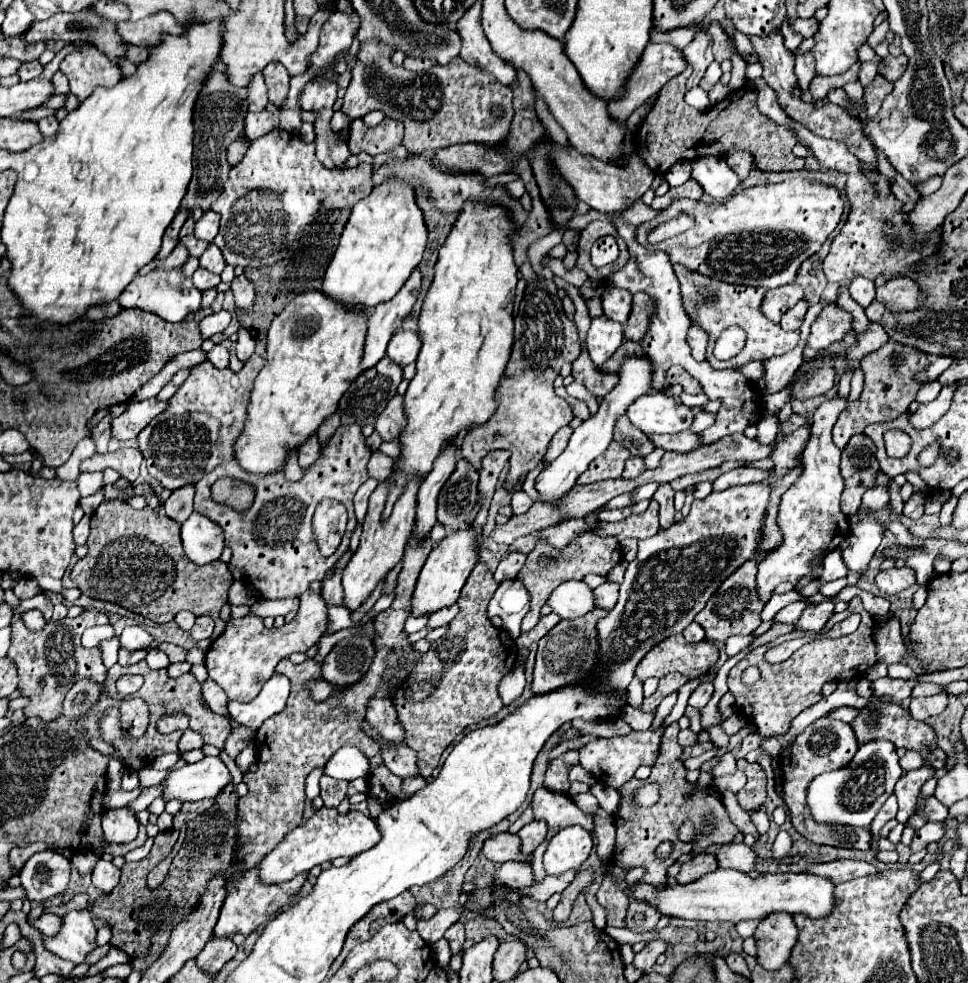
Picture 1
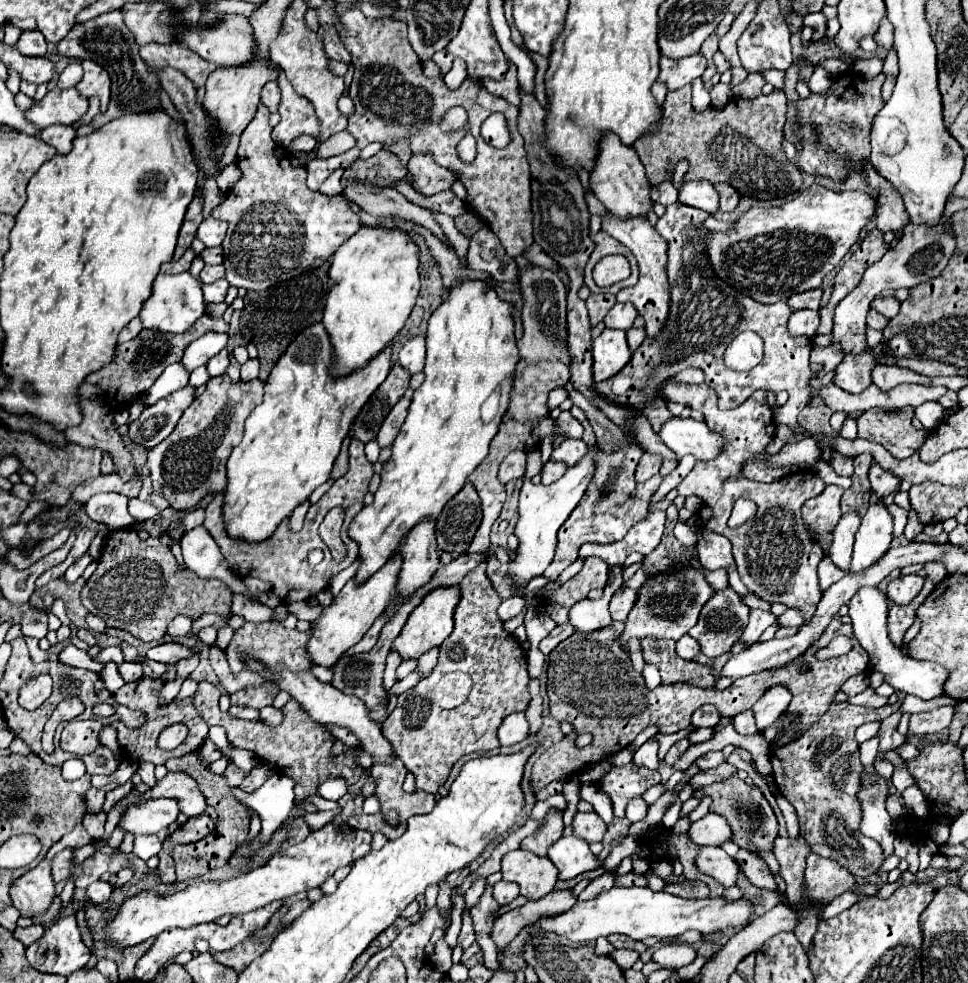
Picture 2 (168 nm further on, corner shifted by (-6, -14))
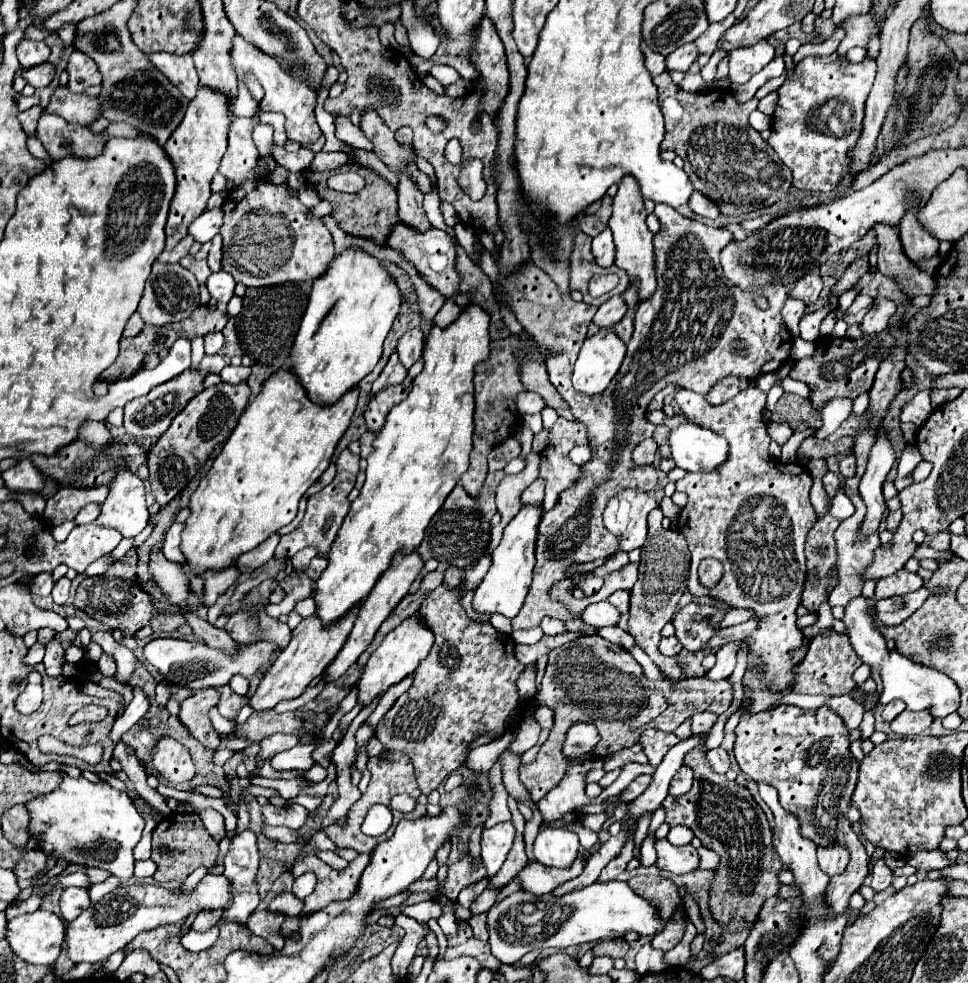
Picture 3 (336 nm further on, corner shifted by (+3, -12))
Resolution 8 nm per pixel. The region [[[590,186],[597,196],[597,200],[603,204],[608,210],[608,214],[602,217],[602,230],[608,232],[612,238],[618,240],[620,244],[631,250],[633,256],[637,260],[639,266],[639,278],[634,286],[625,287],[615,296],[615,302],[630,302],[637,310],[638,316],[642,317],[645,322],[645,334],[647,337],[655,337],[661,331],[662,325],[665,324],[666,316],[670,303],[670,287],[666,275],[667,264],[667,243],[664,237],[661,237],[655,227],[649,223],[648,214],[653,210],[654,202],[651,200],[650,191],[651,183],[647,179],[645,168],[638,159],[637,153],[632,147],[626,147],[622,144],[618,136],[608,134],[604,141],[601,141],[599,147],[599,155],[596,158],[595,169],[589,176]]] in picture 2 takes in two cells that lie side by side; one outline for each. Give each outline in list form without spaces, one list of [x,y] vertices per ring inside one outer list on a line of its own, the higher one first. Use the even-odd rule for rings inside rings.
[[[608,134],[604,141],[601,141],[595,169],[590,173],[589,180],[597,200],[612,216],[616,216],[619,220],[638,217],[648,219],[648,214],[653,210],[654,205],[650,196],[652,185],[635,150],[622,144],[618,136]]]
[[[608,213],[602,219],[602,230],[608,232],[620,244],[629,248],[639,266],[639,282],[634,286],[625,287],[619,291],[615,296],[615,302],[630,302],[633,304],[638,316],[641,316],[645,322],[645,334],[647,334],[647,337],[655,337],[661,331],[662,325],[665,324],[670,303],[670,287],[666,275],[667,243],[664,237],[661,237],[655,231],[655,227],[649,223],[649,219],[638,217],[619,220],[616,216],[612,216],[611,213]]]

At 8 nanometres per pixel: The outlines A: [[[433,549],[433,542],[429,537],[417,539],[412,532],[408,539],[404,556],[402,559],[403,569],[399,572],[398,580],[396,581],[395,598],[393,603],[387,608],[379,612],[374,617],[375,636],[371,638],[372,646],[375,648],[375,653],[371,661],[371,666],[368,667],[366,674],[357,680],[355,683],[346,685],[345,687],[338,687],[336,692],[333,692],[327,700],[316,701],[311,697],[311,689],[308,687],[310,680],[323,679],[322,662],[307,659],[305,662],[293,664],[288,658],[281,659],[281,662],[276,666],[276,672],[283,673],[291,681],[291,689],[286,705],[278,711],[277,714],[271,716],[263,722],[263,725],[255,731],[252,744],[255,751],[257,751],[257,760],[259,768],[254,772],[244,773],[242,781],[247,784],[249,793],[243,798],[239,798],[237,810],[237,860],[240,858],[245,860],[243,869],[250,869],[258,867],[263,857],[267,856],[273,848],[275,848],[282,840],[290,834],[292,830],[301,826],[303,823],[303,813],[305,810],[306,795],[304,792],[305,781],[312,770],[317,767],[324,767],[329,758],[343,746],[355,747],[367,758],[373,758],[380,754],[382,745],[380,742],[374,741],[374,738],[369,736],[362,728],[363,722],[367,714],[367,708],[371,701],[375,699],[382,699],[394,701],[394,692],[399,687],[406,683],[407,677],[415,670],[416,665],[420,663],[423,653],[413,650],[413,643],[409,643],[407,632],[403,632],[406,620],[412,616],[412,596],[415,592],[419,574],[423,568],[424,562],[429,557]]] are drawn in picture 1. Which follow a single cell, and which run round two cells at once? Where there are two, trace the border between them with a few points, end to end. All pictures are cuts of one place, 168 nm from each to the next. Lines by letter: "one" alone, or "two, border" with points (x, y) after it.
A: one

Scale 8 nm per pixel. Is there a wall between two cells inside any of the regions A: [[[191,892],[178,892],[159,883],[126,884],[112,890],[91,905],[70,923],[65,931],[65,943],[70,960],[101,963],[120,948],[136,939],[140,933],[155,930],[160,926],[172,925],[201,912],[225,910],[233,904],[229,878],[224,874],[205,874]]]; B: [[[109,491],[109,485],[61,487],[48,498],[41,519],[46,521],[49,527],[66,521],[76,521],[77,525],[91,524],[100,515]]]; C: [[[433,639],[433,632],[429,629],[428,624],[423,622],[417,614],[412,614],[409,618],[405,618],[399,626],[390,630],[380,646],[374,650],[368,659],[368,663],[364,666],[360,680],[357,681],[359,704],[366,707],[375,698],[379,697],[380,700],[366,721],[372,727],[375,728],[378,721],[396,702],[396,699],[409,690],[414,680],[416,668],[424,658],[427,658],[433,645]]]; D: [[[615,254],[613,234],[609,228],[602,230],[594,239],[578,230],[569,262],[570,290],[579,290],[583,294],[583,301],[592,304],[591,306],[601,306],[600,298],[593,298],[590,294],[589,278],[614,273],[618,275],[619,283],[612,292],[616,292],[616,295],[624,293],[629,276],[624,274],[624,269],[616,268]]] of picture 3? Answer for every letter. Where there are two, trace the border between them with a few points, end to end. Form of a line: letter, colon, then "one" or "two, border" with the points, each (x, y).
A: one
B: two, border (102, 503), (87, 503), (77, 512), (75, 520)
C: two, border (414, 673), (409, 673), (403, 677), (379, 697)
D: two, border (592, 238), (590, 249), (595, 261), (604, 267), (613, 263)

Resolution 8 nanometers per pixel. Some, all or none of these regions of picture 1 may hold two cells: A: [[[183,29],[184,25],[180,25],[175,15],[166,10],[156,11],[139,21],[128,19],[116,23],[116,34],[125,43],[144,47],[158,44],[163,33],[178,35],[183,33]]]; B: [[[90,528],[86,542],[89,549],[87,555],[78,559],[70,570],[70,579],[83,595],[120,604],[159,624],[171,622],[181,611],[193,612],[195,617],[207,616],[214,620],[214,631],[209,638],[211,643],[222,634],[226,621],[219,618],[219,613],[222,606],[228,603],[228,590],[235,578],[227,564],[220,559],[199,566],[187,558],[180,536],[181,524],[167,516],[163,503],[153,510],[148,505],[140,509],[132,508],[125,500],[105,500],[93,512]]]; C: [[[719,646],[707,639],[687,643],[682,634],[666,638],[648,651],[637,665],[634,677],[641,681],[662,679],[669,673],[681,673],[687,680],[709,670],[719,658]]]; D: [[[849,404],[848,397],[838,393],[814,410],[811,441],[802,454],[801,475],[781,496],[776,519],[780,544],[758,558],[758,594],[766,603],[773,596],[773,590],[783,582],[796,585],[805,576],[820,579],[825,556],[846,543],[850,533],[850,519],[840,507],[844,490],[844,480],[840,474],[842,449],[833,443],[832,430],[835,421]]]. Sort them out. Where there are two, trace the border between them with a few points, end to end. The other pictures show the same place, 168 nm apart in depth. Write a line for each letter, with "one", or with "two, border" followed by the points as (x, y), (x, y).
A: one
B: one
C: one
D: one

